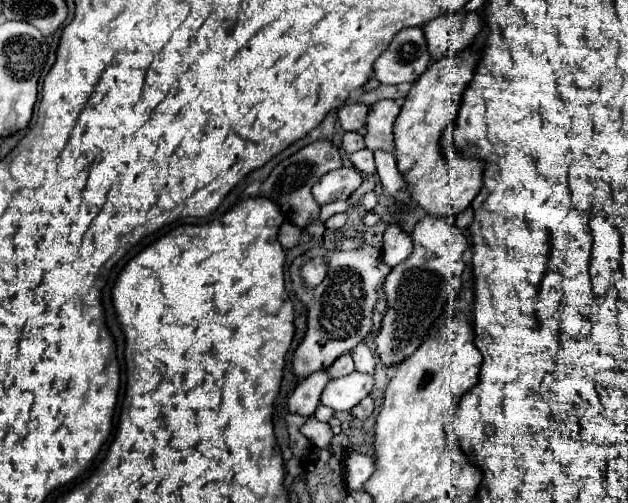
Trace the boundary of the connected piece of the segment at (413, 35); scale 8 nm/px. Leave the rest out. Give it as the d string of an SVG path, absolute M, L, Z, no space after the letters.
M421 28L399 32L375 62L375 78L381 84L411 84L431 64L427 40Z

